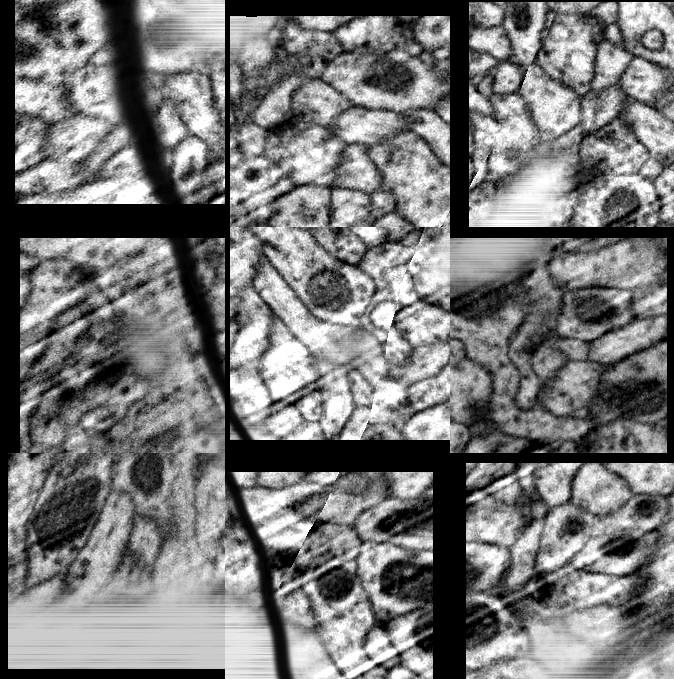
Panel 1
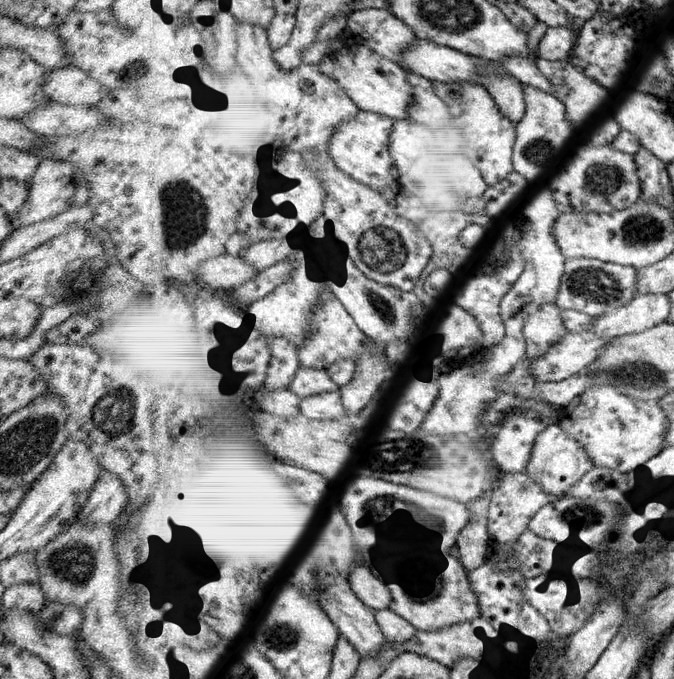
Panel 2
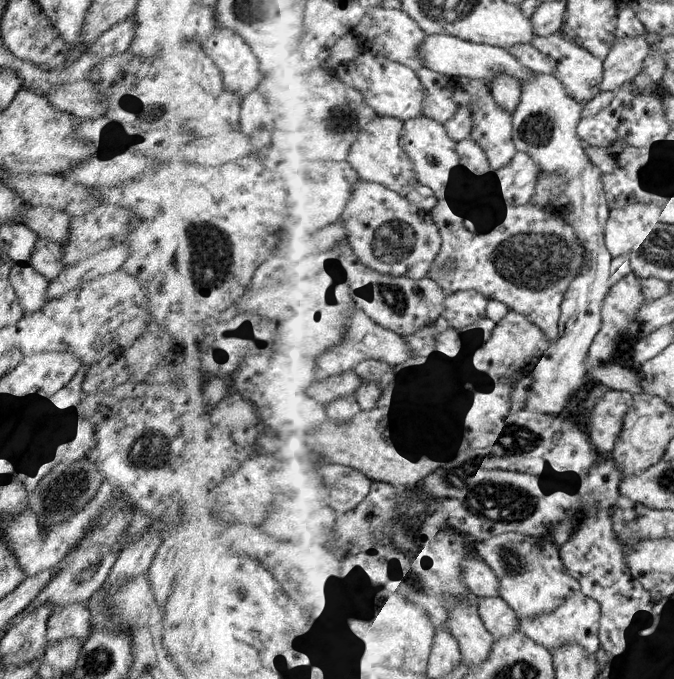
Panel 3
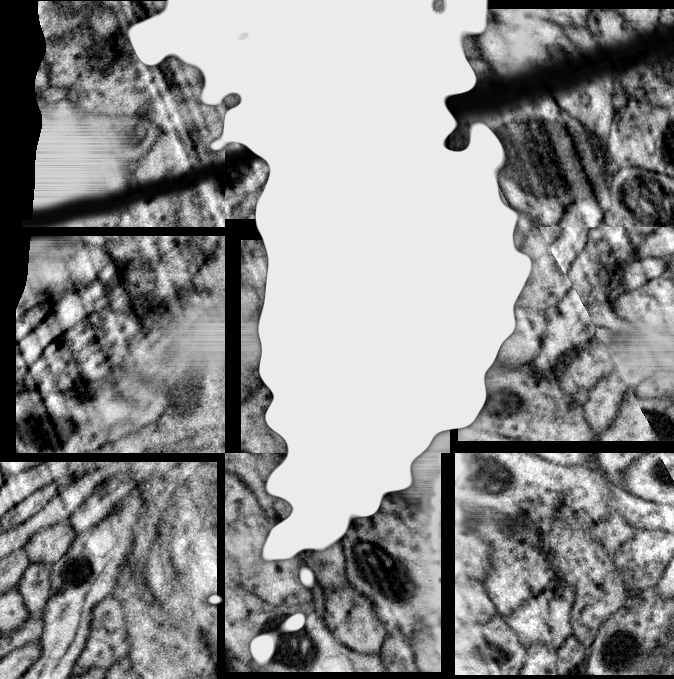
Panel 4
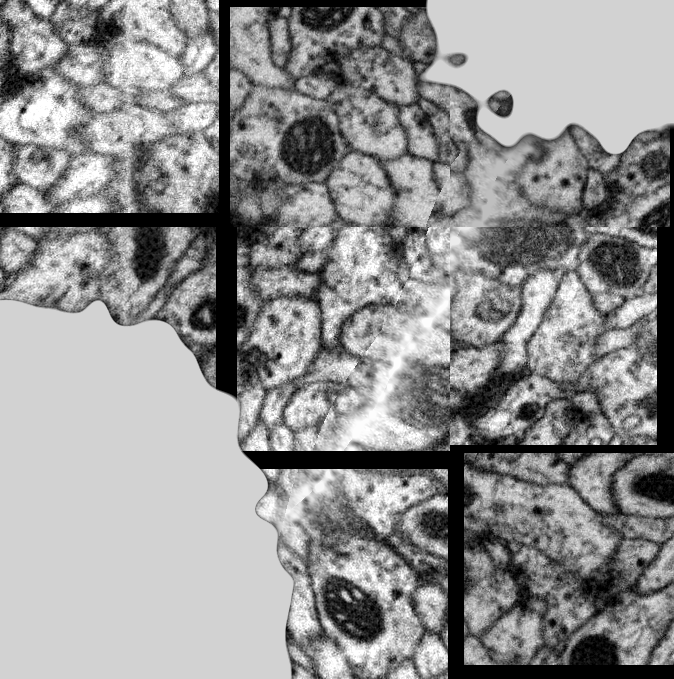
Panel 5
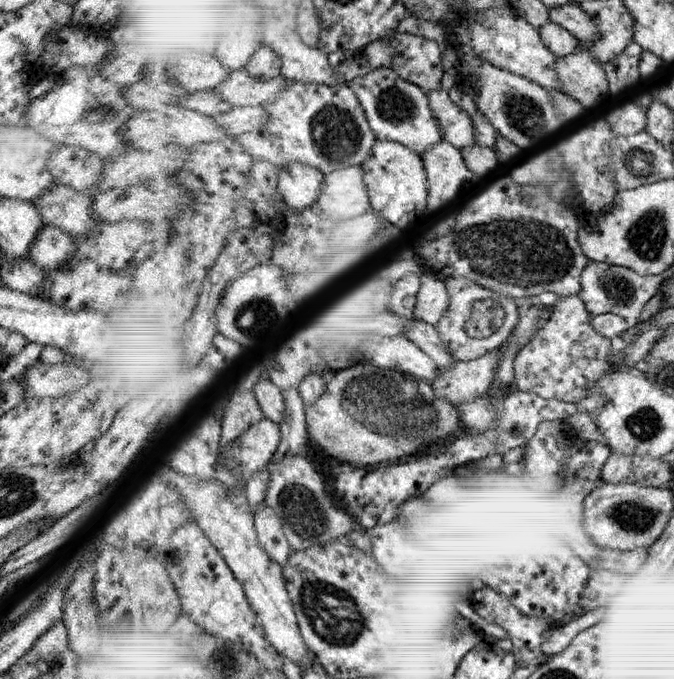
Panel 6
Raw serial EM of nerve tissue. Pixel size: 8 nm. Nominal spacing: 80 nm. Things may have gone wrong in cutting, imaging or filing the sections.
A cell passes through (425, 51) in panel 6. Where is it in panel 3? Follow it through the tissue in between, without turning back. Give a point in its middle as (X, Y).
(392, 32)

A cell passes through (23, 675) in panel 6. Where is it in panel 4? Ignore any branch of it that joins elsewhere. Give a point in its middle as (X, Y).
(107, 641)

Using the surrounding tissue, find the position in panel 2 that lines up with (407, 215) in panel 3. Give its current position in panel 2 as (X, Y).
(398, 225)

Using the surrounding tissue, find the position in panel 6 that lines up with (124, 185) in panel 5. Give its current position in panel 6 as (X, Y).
(154, 185)

